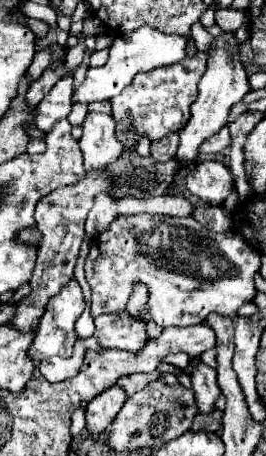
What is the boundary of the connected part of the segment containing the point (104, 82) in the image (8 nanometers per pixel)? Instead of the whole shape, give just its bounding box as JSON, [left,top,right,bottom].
[73,26,185,102]

